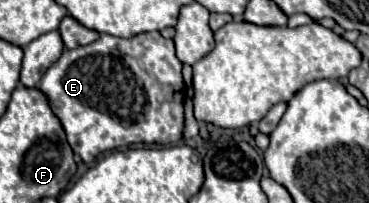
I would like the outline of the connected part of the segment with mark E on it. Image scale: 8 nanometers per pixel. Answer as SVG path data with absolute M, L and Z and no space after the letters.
M158 31L140 33L138 37L120 39L100 35L94 43L66 49L62 57L44 73L38 87L50 103L52 113L60 119L66 139L84 163L92 163L100 153L112 151L122 143L128 145L176 145L184 127L184 81L182 63L174 53L174 41L164 39Z

